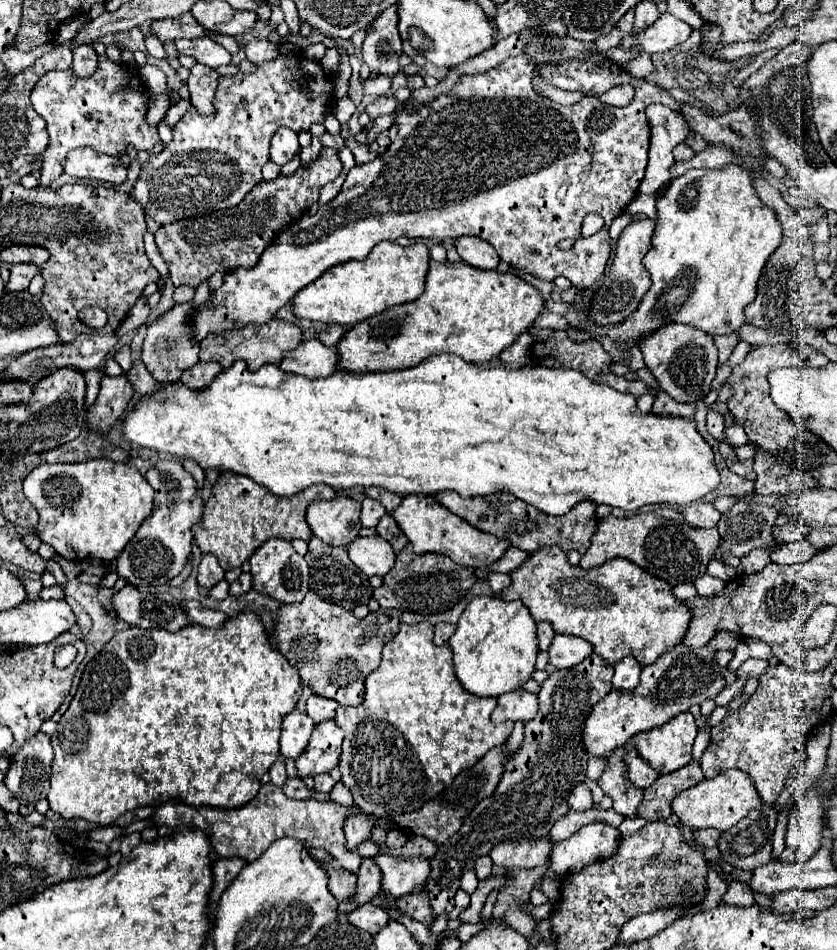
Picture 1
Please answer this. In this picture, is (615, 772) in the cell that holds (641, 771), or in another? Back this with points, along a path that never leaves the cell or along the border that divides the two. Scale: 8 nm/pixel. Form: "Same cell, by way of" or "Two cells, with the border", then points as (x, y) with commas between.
Two cells, with the border (626, 746), (626, 752), (622, 759), (627, 767), (629, 780), (637, 788), (644, 789)

